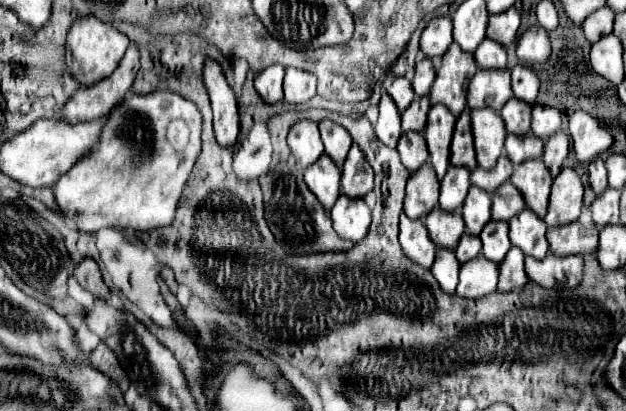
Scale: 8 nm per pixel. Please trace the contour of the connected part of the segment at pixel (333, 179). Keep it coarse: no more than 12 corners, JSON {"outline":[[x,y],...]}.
{"outline":[[321,154],[305,184],[329,212],[341,194],[341,168]]}

